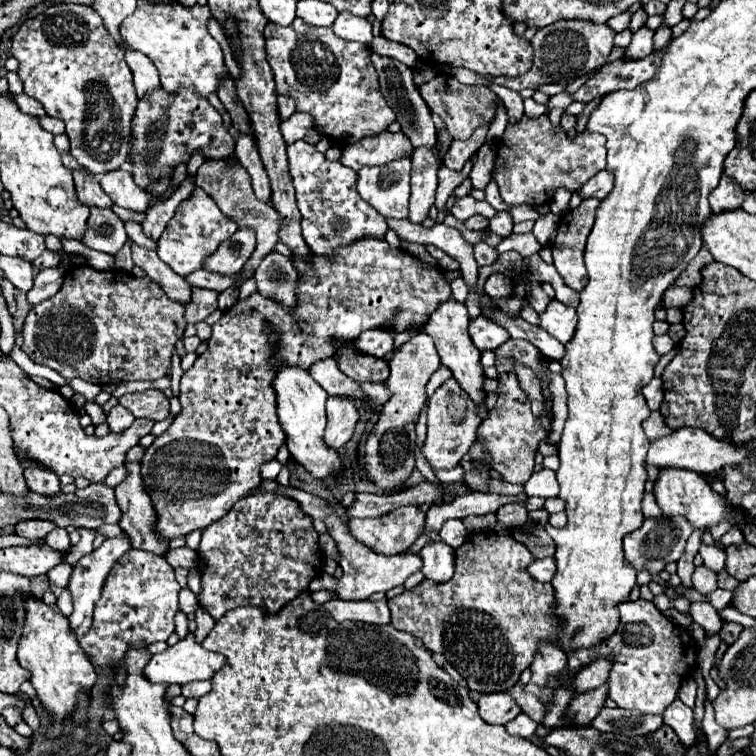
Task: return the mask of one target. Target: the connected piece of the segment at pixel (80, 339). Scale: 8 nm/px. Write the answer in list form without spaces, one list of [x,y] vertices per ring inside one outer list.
[[[84,264],[68,276],[56,296],[40,302],[30,310],[22,330],[22,350],[42,366],[50,366],[64,378],[82,378],[92,384],[108,384],[116,380],[156,380],[170,368],[174,344],[186,328],[184,306],[170,300],[164,290],[150,278],[136,278],[118,274],[114,270],[100,272]]]

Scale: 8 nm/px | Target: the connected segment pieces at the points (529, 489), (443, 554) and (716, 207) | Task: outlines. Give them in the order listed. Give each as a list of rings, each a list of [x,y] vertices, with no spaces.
[[[544,468],[540,472],[534,472],[530,476],[530,480],[524,484],[526,494],[528,496],[540,496],[540,498],[550,498],[550,496],[558,496],[558,480],[556,480],[556,472]]]
[[[428,542],[420,550],[420,572],[434,582],[448,582],[454,574],[454,548],[444,542]]]
[[[722,176],[720,184],[716,190],[712,190],[710,198],[710,206],[714,210],[714,214],[722,214],[722,210],[738,210],[742,208],[744,202],[744,190],[728,176]]]

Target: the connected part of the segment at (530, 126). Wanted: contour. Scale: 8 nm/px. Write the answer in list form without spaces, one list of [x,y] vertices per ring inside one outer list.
[[[548,116],[522,118],[520,124],[508,126],[504,136],[496,142],[494,164],[500,196],[508,206],[540,206],[552,200],[558,186],[576,192],[588,178],[606,168],[606,138],[602,134],[584,130],[574,142],[570,142],[566,132],[552,126]]]

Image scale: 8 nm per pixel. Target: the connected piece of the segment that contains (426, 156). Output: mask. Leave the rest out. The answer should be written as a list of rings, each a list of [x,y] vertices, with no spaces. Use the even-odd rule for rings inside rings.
[[[416,148],[412,154],[412,196],[410,196],[410,222],[420,224],[428,218],[435,203],[438,186],[438,158],[430,150]]]

